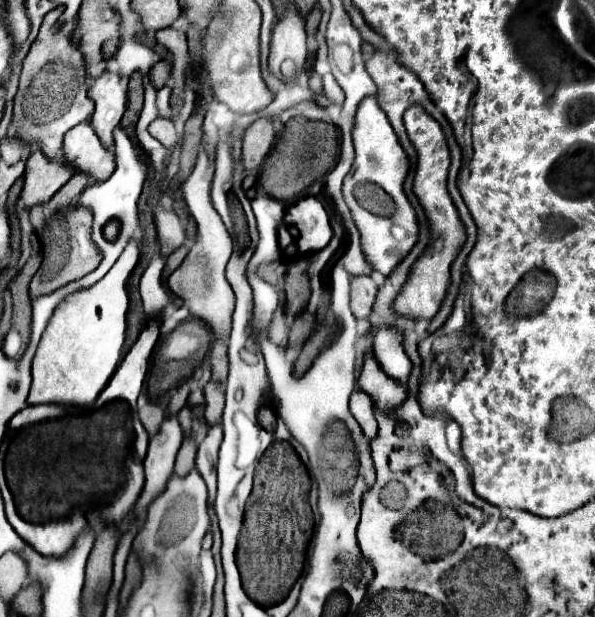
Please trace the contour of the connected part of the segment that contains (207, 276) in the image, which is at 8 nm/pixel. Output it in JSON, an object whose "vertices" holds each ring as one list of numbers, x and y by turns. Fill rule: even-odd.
{"vertices":[[205,151,199,153,197,165,189,179,181,187,181,195,189,207,189,213,195,219,197,233,195,233,195,243,189,249,187,257,183,263,169,275,169,289,183,301,183,305,189,309,189,313,197,319,201,319,215,335,215,341,209,351,209,363,211,363,211,381,219,385,219,389,225,387,227,371,229,371,229,361,227,361,227,341,229,341,229,323,231,323,231,313,233,313,233,303,235,295,225,279,225,265,231,255,231,239,229,233,225,231,225,225,221,223,221,217,215,213,211,199,209,199,209,187,213,181,213,171,211,163]]}

